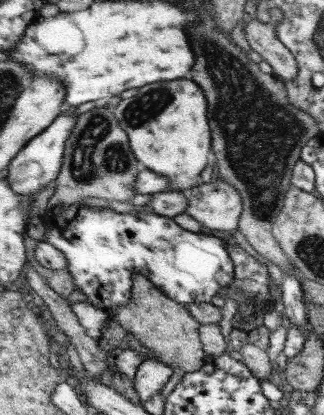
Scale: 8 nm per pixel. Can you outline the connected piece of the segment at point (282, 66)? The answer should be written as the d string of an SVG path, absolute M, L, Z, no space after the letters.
M253 19L244 29L251 48L273 66L274 75L285 82L298 80L301 73L299 61L278 36L276 26Z

